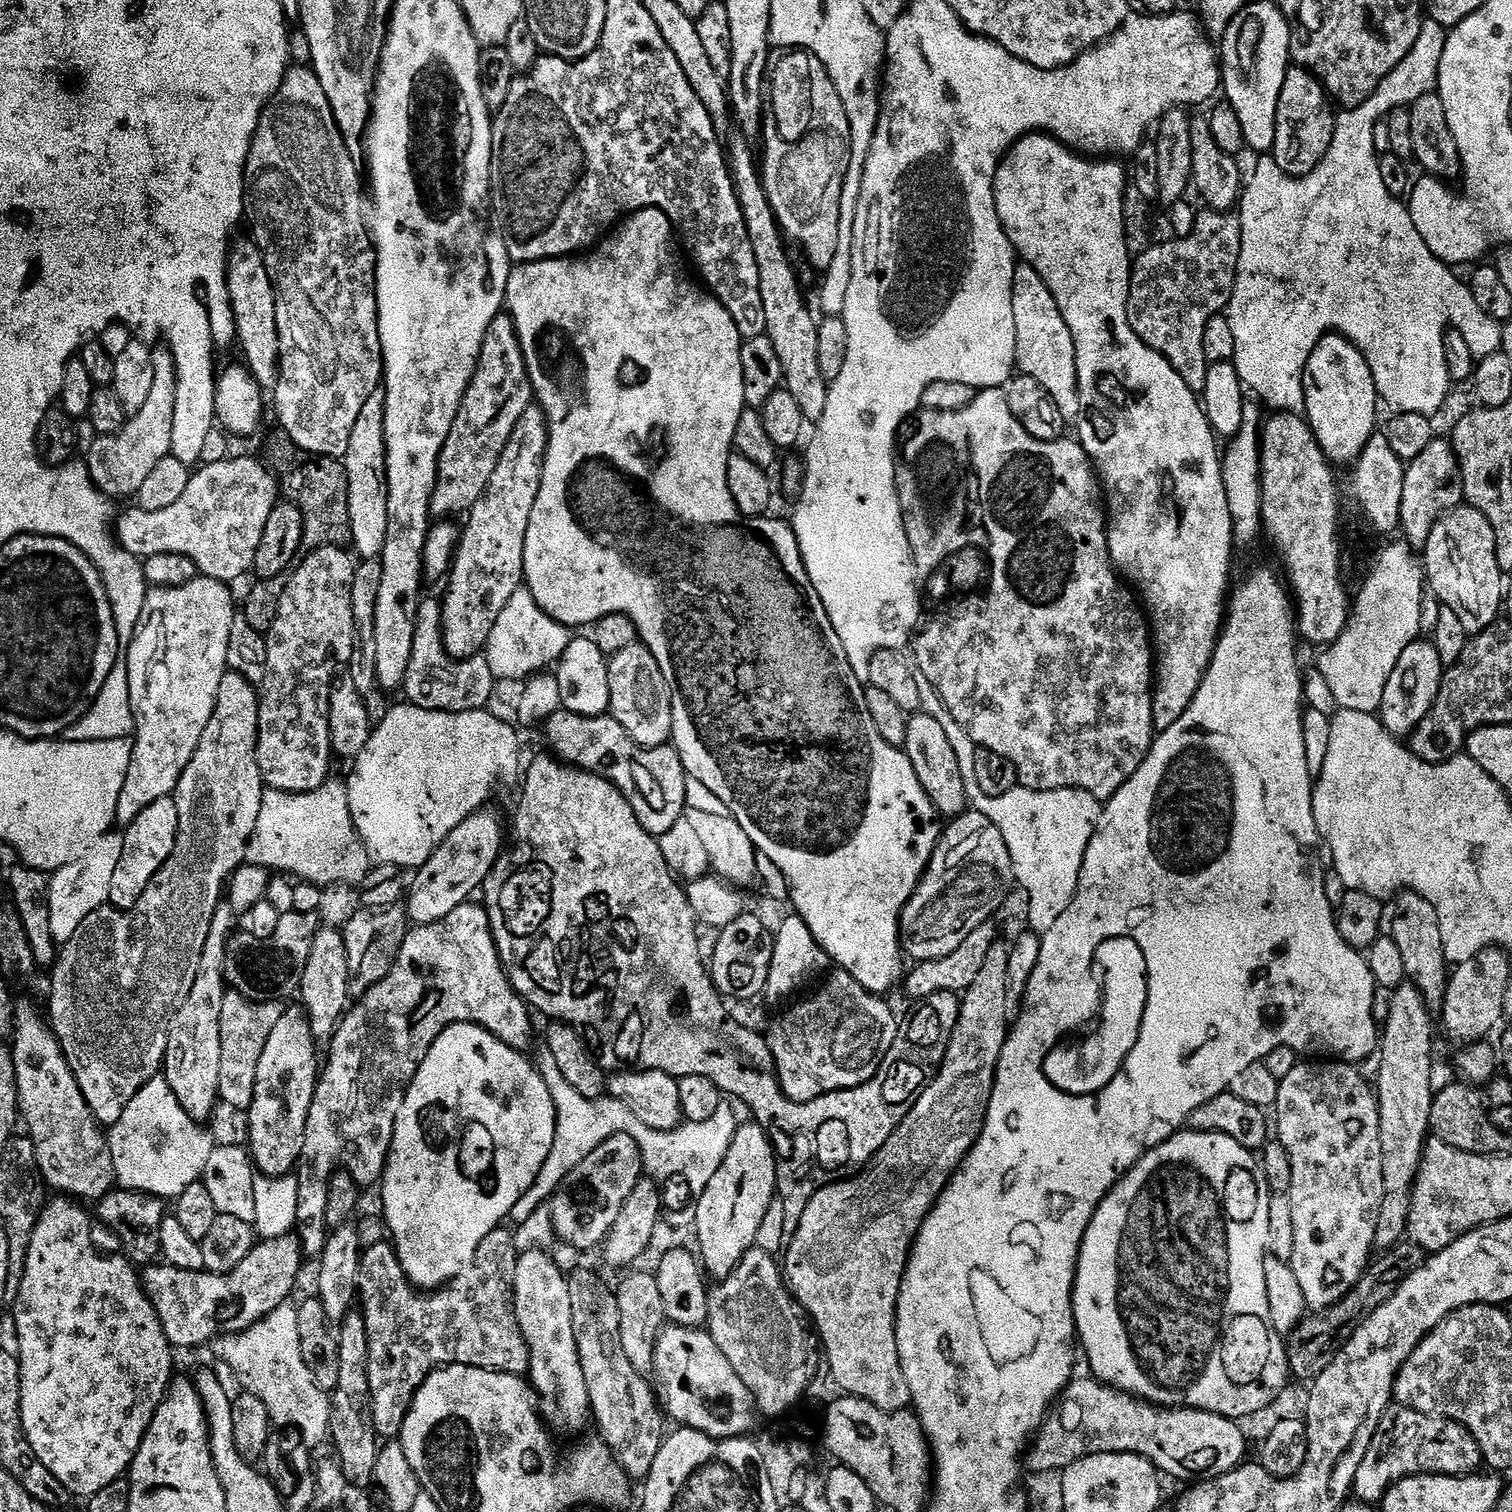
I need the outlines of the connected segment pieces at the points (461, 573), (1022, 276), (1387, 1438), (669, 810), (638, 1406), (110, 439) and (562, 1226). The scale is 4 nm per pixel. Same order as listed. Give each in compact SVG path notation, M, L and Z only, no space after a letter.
M530 406L522 418L518 418L518 426L514 426L514 434L510 434L510 442L506 442L502 458L498 458L498 466L494 466L494 474L490 474L490 482L482 498L478 498L478 502L474 502L474 506L466 513L464 528L462 524L458 536L456 554L446 577L448 589L442 595L440 605L440 637L444 640L446 654L456 660L469 660L471 656L479 656L487 649L490 630L494 630L498 614L506 610L506 602L510 602L517 588L524 584L526 530L534 502L538 498L547 449L548 419L539 406Z
M1021 263L1014 274L1012 305L1016 335L1016 368L1044 387L1054 406L1060 408L1065 418L1071 417L1079 407L1074 338L1058 310L1058 302L1054 302L1054 296L1028 264Z
M1389 1406L1366 1450L1366 1458L1362 1458L1362 1466L1358 1466L1352 1492L1359 1503L1375 1506L1396 1481L1408 1476L1466 1476L1475 1473L1481 1464L1478 1442L1461 1424L1443 1416L1427 1416L1413 1408Z
M561 710L543 722L542 730L555 759L582 772L595 772L610 781L634 810L642 830L659 838L681 820L686 807L686 773L675 747L640 748L608 714L579 716Z
M576 1272L573 1276L569 1275L567 1281L579 1362L582 1363L582 1374L586 1374L586 1382L588 1383L588 1407L591 1419L594 1424L596 1420L597 1426L600 1427L599 1439L603 1440L604 1444L611 1450L612 1457L623 1469L625 1475L631 1481L642 1482L647 1479L653 1468L654 1460L657 1458L658 1450L661 1448L666 1435L666 1429L664 1429L666 1420L658 1407L658 1398L649 1381L637 1372L635 1366L619 1352L620 1319L618 1318L613 1289L607 1288L592 1272Z
M157 347L152 354L154 386L138 414L127 417L124 428L112 436L95 437L88 448L86 475L99 492L109 498L135 497L142 482L154 471L154 466L171 453L171 431L174 427L174 394L176 393L176 363L167 347Z
M621 1134L612 1136L608 1141L602 1142L592 1154L583 1158L582 1162L570 1170L565 1176L565 1180L557 1187L557 1190L547 1201L546 1211L548 1219L552 1221L552 1232L564 1244L569 1244L572 1248L584 1252L587 1248L599 1249L604 1240L608 1237L611 1226L617 1221L618 1214L621 1213L623 1203L634 1191L635 1186L642 1179L642 1161L640 1159L640 1148L631 1135Z

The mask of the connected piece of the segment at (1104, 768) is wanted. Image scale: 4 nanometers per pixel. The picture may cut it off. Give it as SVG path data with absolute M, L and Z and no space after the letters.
M985 388L977 391L973 400L961 409L953 412L920 410L905 420L896 446L896 493L904 512L904 539L908 540L912 551L918 592L924 595L922 623L910 640L911 659L923 683L936 691L936 697L944 703L948 715L972 743L994 750L994 754L1012 764L1019 787L1035 792L1077 788L1089 792L1097 802L1109 800L1132 777L1134 770L1138 770L1152 749L1150 689L1154 684L1154 652L1150 647L1149 625L1133 597L1120 589L1121 577L1108 559L1102 488L1084 447L1072 438L1035 440L1026 434L1014 414L1010 414L1007 395L1000 388Z

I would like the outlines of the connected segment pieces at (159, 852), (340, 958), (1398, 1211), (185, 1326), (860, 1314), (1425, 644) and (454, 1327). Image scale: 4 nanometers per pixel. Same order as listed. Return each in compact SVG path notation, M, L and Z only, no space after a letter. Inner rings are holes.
M172 796L158 798L158 802L150 802L138 818L134 818L132 824L127 825L123 833L124 845L122 846L121 856L118 858L118 864L114 866L114 878L110 878L110 894L108 895L108 904L113 908L127 910L133 908L138 902L138 898L146 890L146 886L152 883L156 871L164 865L166 858L174 850L174 842L178 834L178 806Z
M324 926L317 932L310 946L310 958L306 962L306 970L302 974L298 1000L307 1015L308 1025L312 1027L313 1037L317 1041L331 1041L350 1004L343 931L336 929L335 932L334 929Z
M1405 982L1391 993L1388 1017L1382 1020L1382 1031L1378 1036L1378 1057L1380 1069L1374 1079L1374 1091L1380 1102L1380 1145L1382 1146L1382 1178L1384 1197L1376 1210L1376 1243L1380 1250L1393 1248L1405 1239L1408 1224L1408 1198L1410 1185L1420 1169L1420 1159L1424 1157L1424 1145L1430 1136L1430 1106L1434 1095L1432 1088L1432 1022L1428 1018L1430 1009L1425 1004L1416 985Z
M289 1234L264 1240L242 1258L242 1262L227 1276L213 1272L178 1270L163 1262L143 1269L144 1292L160 1319L160 1328L173 1349L211 1345L221 1336L232 1336L254 1326L266 1314L289 1303L296 1279L300 1276L302 1249L300 1237Z
M993 950L989 952L988 957L984 962L982 962L982 970L978 970L978 978L974 978L974 982L970 982L970 986L964 989L962 995L960 996L960 1017L958 1018L958 1022L954 1026L954 1030L950 1034L950 1038L948 1039L948 1048L944 1052L944 1060L938 1065L935 1069L934 1075L929 1079L928 1083L924 1086L924 1091L920 1093L919 1096L916 1097L915 1100L912 1101L912 1108L906 1114L906 1118L902 1118L902 1122L897 1126L894 1130L894 1134L890 1134L890 1138L886 1138L886 1142L881 1146L875 1154L873 1154L871 1160L868 1161L867 1164L864 1165L863 1168L859 1169L855 1174L847 1177L841 1178L833 1183L827 1184L824 1188L819 1188L811 1198L808 1199L808 1205L806 1206L806 1210L802 1214L802 1218L798 1222L798 1226L792 1233L790 1233L790 1239L787 1241L786 1244L786 1251L783 1253L784 1260L782 1259L782 1275L786 1281L786 1287L789 1292L792 1293L795 1301L797 1304L800 1305L801 1309L806 1313L807 1319L810 1321L811 1327L814 1329L816 1327L816 1332L820 1335L820 1344L824 1347L824 1356L828 1359L828 1372L832 1375L832 1380L834 1383L837 1384L838 1387L841 1389L839 1390L843 1395L846 1396L853 1396L858 1400L865 1400L866 1402L870 1402L870 1406L874 1406L878 1410L882 1410L883 1412L902 1412L905 1411L909 1407L910 1404L910 1397L908 1395L908 1387L906 1386L906 1382L904 1381L904 1375L902 1374L902 1370L900 1369L900 1359L898 1358L898 1350L896 1349L896 1303L898 1302L898 1294L900 1293L900 1282L904 1277L904 1265L908 1261L908 1254L912 1248L912 1242L915 1239L916 1231L920 1228L922 1222L925 1218L928 1217L928 1212L930 1211L933 1206L936 1205L936 1200L939 1198L942 1190L944 1189L945 1185L948 1184L949 1180L952 1178L952 1173L959 1168L960 1164L963 1160L968 1157L968 1152L973 1148L976 1144L976 1140L980 1137L980 1131L982 1130L982 1126L984 1125L984 1115L988 1112L988 1102L990 1100L990 1094L992 1093L992 1082L996 1077L996 1062L1000 1057L1000 1050L1004 1045L1004 1037L1006 1035L1006 1020L1004 1024L1004 1015L1006 1015L1006 966L1008 965L1008 953L1007 951L1001 950Z
M1417 638L1402 650L1402 656L1390 670L1386 690L1382 690L1382 702L1378 713L1385 731L1395 738L1411 737L1412 731L1426 718L1432 708L1434 698L1438 698L1440 683L1446 665L1438 658L1438 650L1427 639Z
M504 1231L486 1234L472 1259L464 1265L464 1271L443 1288L427 1294L409 1284L391 1243L372 1244L369 1248L367 1245L361 1251L356 1291L359 1311L364 1313L368 1339L368 1399L372 1402L372 1421L377 1437L399 1437L400 1423L412 1404L412 1397L416 1395L422 1382L426 1382L428 1375L437 1368L461 1364L471 1368L485 1368L491 1372L508 1372L518 1377L527 1373L528 1347L521 1338L520 1327L512 1313L510 1261L514 1256L514 1236L511 1231ZM508 1340L516 1340L516 1344L508 1345Z

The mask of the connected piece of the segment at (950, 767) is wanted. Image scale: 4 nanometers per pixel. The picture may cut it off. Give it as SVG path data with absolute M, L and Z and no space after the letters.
M923 710L909 715L906 721L908 729L902 751L907 756L922 790L928 795L932 807L941 817L959 816L966 808L966 804L964 804L966 776L952 743L946 738L946 732L942 730L942 722L938 722L929 712Z

